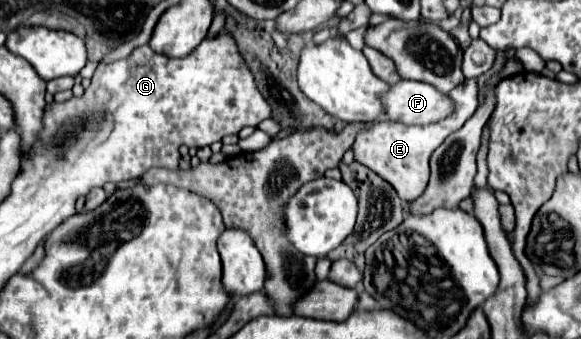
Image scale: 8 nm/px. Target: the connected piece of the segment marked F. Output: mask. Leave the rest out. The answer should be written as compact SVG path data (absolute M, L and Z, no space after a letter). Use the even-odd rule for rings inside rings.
M399 81L381 97L381 101L391 121L407 125L437 123L449 117L455 109L449 95L421 81Z

